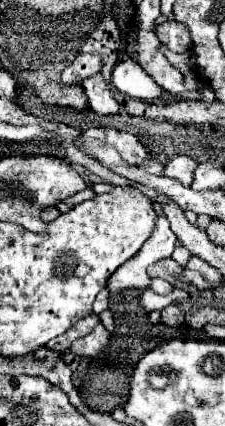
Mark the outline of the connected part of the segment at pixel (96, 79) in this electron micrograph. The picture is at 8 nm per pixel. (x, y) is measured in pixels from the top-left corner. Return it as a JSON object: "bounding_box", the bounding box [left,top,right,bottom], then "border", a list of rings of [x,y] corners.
{"bounding_box":[82,74,118,114],"border":[[[102,74],[90,76],[82,80],[82,88],[86,90],[88,96],[88,106],[96,112],[96,114],[118,114],[118,102],[114,100],[108,82],[102,78]]]}

